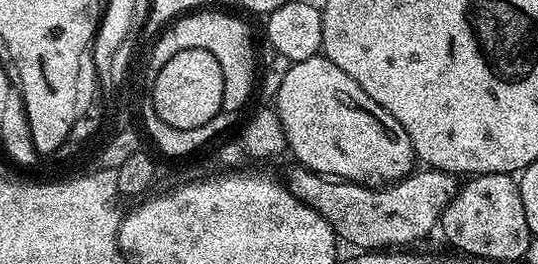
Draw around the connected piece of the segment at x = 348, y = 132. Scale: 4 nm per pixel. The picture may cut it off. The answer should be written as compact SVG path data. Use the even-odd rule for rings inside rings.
M316 56L293 62L289 72L285 72L285 80L281 80L273 106L279 111L287 137L287 150L295 153L294 161L317 174L378 188L406 178L416 165L417 159L409 144L409 136L405 136L405 128L401 128L401 124L397 124L397 120L393 120L393 116L389 116L377 100L369 100L369 96L357 88L357 83L349 80L349 76L345 76L345 72L341 72L341 68L337 68L337 64L328 58Z

